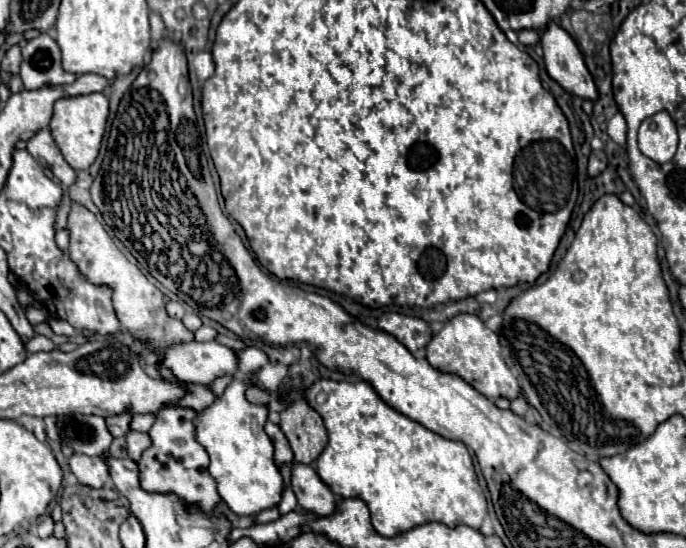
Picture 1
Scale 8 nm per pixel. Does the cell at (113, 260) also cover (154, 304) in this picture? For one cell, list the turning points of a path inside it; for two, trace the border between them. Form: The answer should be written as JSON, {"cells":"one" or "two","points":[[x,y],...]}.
{"cells":"one","points":[[135,289]]}

